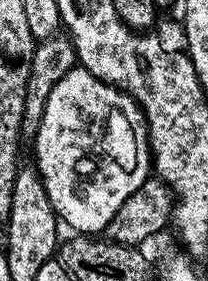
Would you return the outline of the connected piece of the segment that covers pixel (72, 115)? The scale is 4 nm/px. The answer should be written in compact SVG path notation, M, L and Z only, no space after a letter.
M88 69L69 70L53 87L37 131L33 164L45 183L45 191L49 191L49 203L53 203L55 216L66 228L68 225L79 235L102 234L125 199L145 184L153 166L146 136L135 130L135 125L143 124L143 110L139 104L129 94L97 79Z

